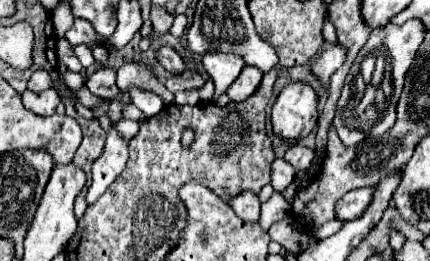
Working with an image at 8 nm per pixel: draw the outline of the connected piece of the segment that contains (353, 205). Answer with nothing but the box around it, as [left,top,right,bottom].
[336,186,376,220]

